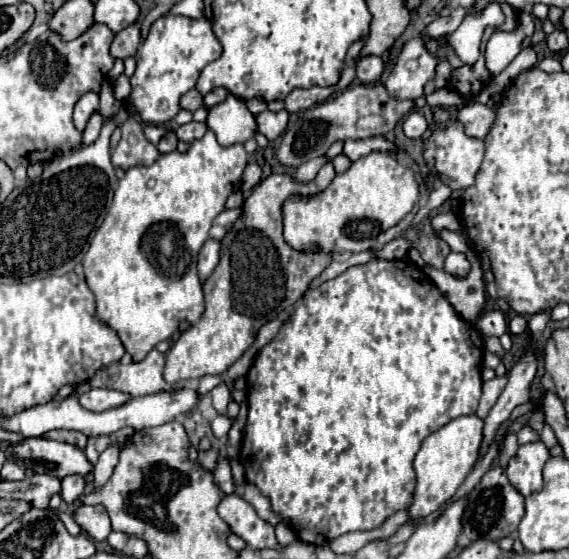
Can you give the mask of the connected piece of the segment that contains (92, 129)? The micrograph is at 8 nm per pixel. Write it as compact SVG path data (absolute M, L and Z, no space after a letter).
M95 112L95 114L91 116L91 120L89 120L89 124L87 124L87 130L85 130L85 136L83 136L83 144L81 144L81 148L83 148L83 146L89 146L91 142L97 140L101 126L103 126L103 118L99 116L99 112Z

